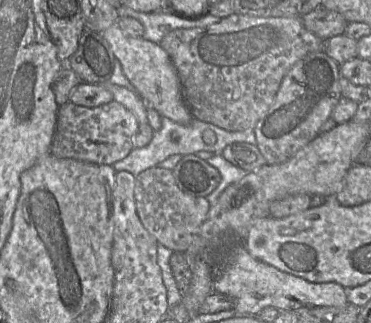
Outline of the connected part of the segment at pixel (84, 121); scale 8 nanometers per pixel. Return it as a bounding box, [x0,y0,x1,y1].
[50,100,138,165]

